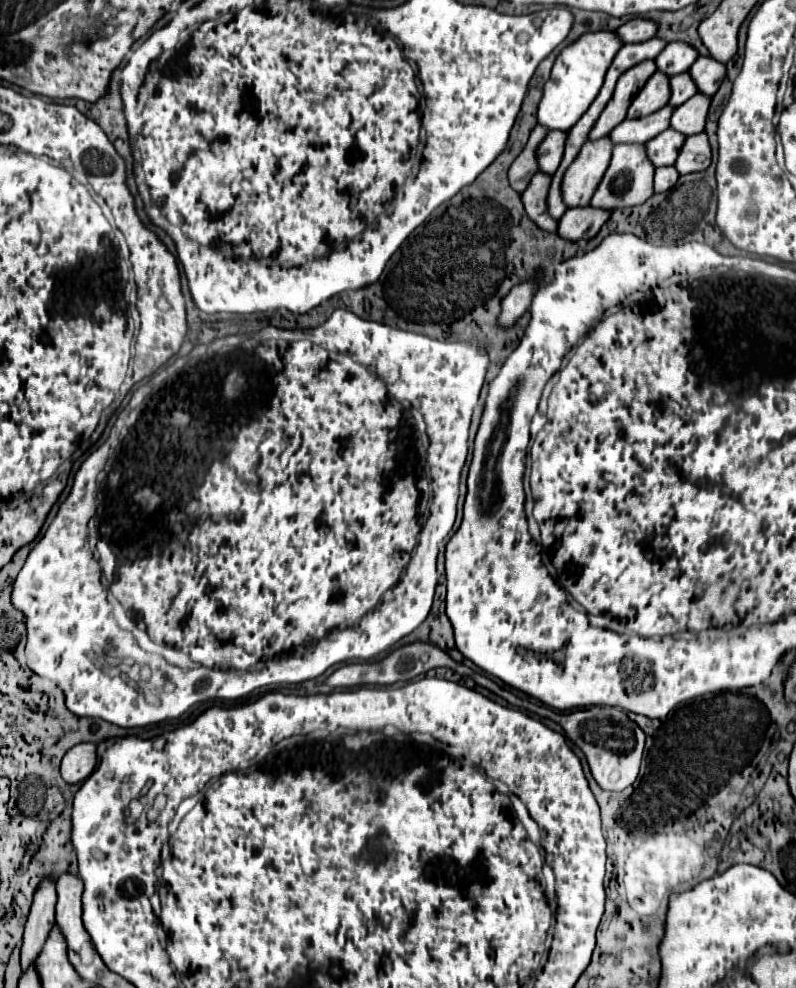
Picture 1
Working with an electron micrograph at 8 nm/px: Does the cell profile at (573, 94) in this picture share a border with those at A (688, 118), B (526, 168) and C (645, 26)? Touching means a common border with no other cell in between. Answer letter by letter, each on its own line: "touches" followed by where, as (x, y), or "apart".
A: apart
B: touches (544, 126)
C: touches (618, 38)

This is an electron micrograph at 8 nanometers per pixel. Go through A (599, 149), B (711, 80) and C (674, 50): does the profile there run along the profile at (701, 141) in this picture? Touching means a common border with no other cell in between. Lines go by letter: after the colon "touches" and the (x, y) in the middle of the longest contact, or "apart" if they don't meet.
A: apart
B: apart
C: apart

